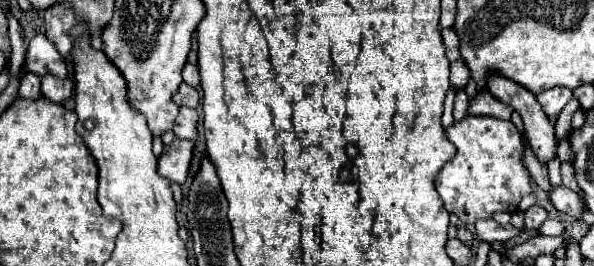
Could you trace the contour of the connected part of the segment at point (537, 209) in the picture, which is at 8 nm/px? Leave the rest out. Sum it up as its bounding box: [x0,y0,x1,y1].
[524,205,548,231]

